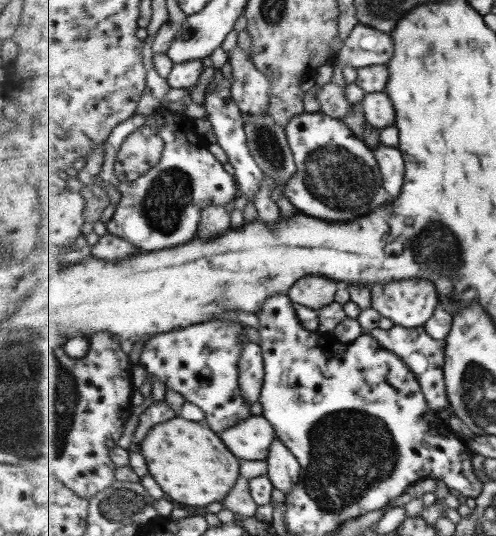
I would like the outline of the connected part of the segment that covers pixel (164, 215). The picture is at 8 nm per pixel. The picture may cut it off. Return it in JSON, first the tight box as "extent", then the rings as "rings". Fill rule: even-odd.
{"extent":[97,112,240,252],"rings":[[[174,112],[166,116],[157,113],[148,116],[138,114],[121,122],[104,144],[104,162],[97,176],[99,180],[111,182],[121,192],[121,201],[116,205],[113,217],[106,222],[109,232],[128,242],[132,242],[134,246],[150,250],[150,252],[152,250],[164,250],[164,248],[176,248],[176,246],[188,244],[196,236],[204,209],[210,206],[226,206],[228,202],[232,202],[240,194],[235,175],[228,174],[222,164],[208,150],[208,141],[197,131],[196,120],[188,117],[186,113]],[[144,126],[154,126],[157,133],[164,139],[165,145],[162,158],[154,168],[150,168],[138,180],[122,180],[116,172],[118,151],[121,150],[121,146],[125,143],[125,140],[135,130]]]}

